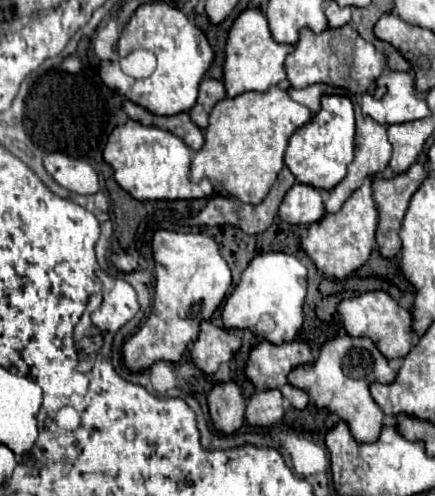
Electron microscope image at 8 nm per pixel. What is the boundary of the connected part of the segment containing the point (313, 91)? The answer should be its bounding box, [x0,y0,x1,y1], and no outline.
[289,85,350,113]

